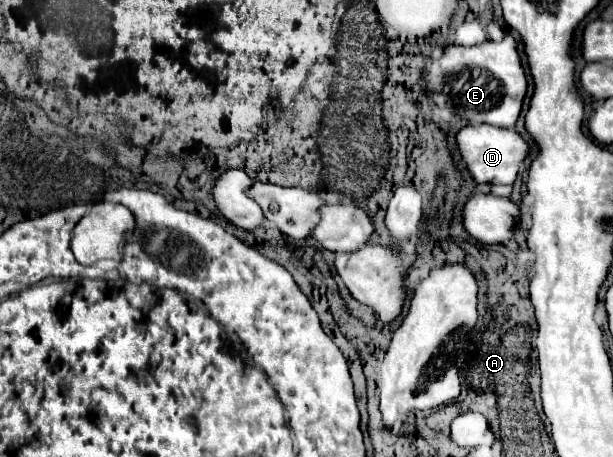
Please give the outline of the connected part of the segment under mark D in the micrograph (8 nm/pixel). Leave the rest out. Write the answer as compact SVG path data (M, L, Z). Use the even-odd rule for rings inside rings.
M466 125L456 133L456 149L468 167L474 183L490 183L490 185L512 185L518 167L522 165L528 145L522 135L514 129L502 129L492 125Z

